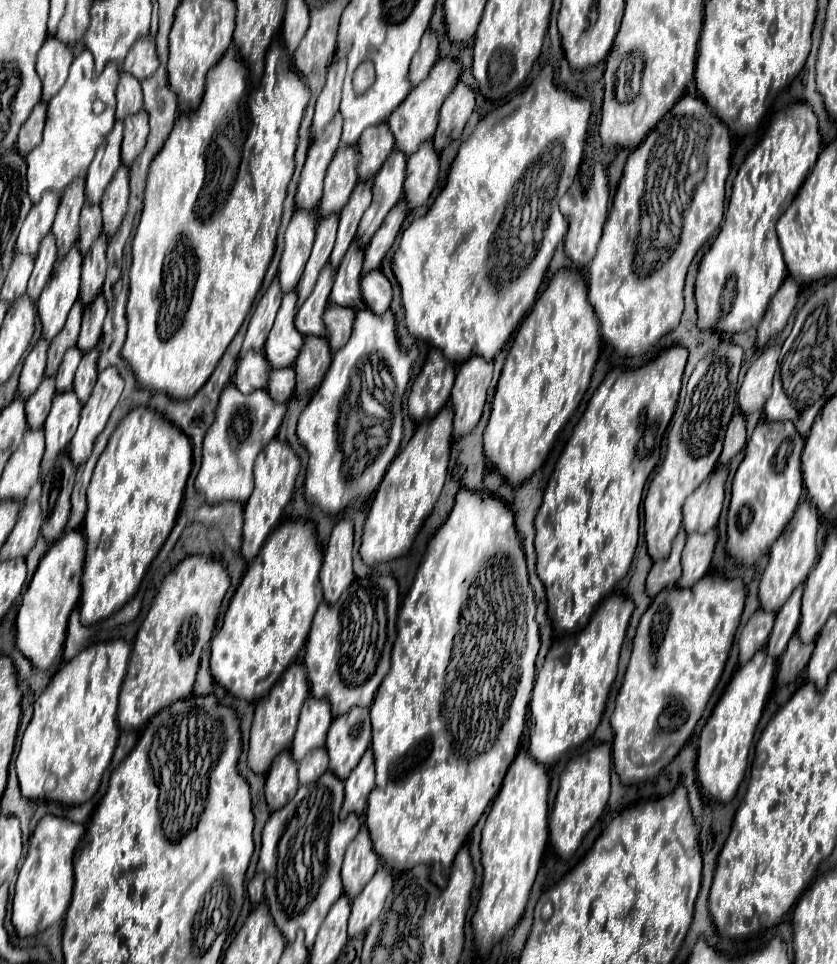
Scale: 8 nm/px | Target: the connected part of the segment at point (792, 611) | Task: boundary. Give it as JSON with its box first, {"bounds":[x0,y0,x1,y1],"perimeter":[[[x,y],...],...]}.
{"bounds":[766,586,802,658],"perimeter":[[[798,586],[788,602],[776,612],[776,624],[772,628],[772,634],[768,638],[766,650],[768,654],[772,654],[772,658],[780,658],[780,654],[786,650],[786,644],[790,640],[790,636],[796,632],[798,622],[800,622],[800,600],[802,600],[802,588]]]}

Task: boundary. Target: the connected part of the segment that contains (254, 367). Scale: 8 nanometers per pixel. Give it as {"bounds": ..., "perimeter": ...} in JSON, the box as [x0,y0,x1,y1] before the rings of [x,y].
{"bounds":[234,352,270,394],"perimeter":[[[248,352],[238,362],[234,384],[240,392],[250,394],[250,390],[264,388],[268,384],[268,376],[270,376],[270,362],[264,356],[264,352]]]}

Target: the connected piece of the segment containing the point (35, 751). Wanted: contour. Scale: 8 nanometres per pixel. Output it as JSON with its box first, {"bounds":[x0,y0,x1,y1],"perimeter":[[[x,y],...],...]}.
{"bounds":[16,638,130,806],"perimeter":[[[124,638],[100,642],[84,648],[52,676],[46,690],[34,702],[34,716],[24,732],[16,758],[16,774],[24,798],[48,798],[78,806],[96,794],[120,734],[116,706],[128,656],[130,644]]]}

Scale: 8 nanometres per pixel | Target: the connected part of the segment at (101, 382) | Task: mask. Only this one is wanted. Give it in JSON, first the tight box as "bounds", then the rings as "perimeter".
{"bounds":[70,366,124,466],"perimeter":[[[108,366],[98,374],[98,382],[92,390],[90,400],[82,408],[82,418],[78,424],[78,430],[70,442],[70,458],[76,466],[84,464],[92,452],[92,444],[96,436],[104,430],[110,412],[114,410],[120,394],[122,394],[124,382],[116,366]]]}

